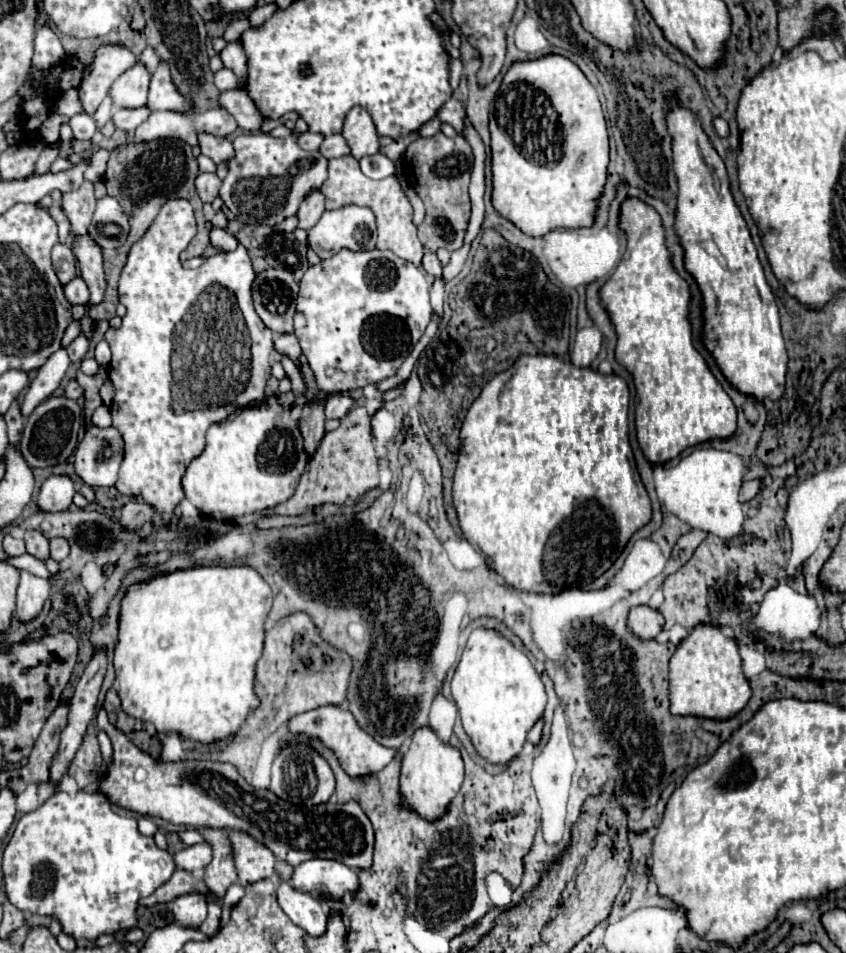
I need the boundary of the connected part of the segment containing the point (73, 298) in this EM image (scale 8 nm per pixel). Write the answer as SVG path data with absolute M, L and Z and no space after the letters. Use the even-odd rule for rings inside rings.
M76 276L72 282L68 282L68 284L64 286L64 296L66 296L66 300L68 300L72 306L74 306L74 304L86 306L86 304L88 304L88 298L90 298L90 292L88 292L84 280L82 280L80 276Z

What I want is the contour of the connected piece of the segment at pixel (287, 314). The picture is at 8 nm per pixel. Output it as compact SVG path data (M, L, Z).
M268 268L260 272L252 286L254 308L262 322L278 334L292 334L292 318L296 312L298 282L288 270Z

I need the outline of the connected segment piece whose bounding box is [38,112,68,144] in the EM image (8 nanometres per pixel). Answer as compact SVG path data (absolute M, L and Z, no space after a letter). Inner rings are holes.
M52 112L50 116L48 116L48 120L44 120L44 124L40 126L40 140L44 142L44 144L52 144L52 142L56 142L58 138L60 138L60 124L64 124L64 122L68 122L68 118L66 116L62 116L62 114L58 114L58 112Z

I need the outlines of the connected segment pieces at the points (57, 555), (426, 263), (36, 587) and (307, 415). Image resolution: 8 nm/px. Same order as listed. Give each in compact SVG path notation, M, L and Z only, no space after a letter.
M52 538L50 540L50 558L56 562L62 562L68 556L70 548L68 548L68 540L64 538Z
M426 252L426 254L424 254L422 266L424 266L424 270L426 270L428 274L432 274L432 276L436 276L436 278L442 276L442 264L440 264L440 260L436 258L434 252Z
M20 572L20 586L18 586L18 600L16 600L16 618L30 620L38 616L48 600L50 582L34 576L32 572Z
M310 402L300 410L300 432L304 436L304 450L308 452L308 458L312 458L312 452L320 446L320 440L324 436L324 406L318 402Z

